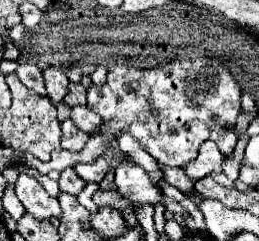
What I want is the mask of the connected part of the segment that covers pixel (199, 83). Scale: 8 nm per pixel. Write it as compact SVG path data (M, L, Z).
M179 56L153 70L113 66L103 86L92 83L87 90L87 106L101 116L103 122L81 152L59 148L52 152L48 162L41 162L25 152L21 160L37 168L42 175L51 170L61 172L75 164L95 162L123 132L139 140L139 144L165 166L183 166L195 160L205 140L217 142L225 156L232 156L237 144L235 118L241 110L239 86L227 68L205 56Z

